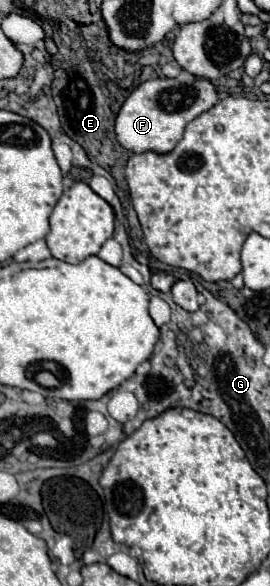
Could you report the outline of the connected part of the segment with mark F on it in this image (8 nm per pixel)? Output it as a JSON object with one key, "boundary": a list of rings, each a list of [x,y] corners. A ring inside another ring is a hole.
{"boundary":[[[155,78],[141,82],[121,106],[115,120],[117,142],[131,152],[171,152],[183,138],[185,126],[217,104],[217,88],[205,78]]]}

